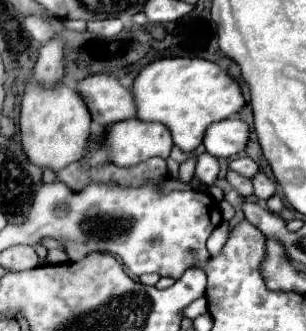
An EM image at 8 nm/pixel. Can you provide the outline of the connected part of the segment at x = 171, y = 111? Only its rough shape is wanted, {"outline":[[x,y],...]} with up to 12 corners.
{"outline":[[163,58],[135,78],[137,118],[193,152],[245,106],[203,58]]}

